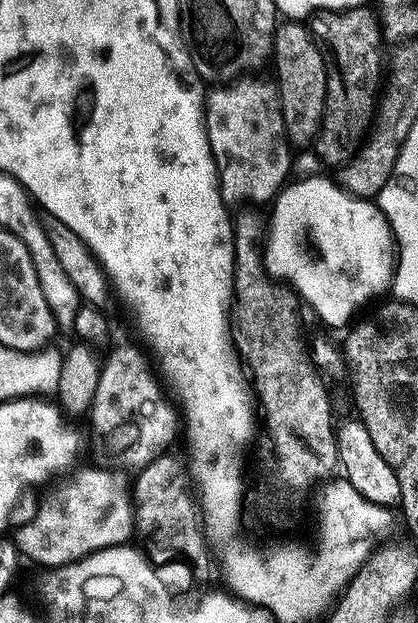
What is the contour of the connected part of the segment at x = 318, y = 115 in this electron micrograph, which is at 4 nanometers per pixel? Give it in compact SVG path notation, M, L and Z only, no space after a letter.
M283 22L275 29L273 37L273 57L275 56L274 83L279 90L279 105L283 111L283 121L288 137L298 140L314 141L319 129L323 127L323 111L327 109L327 62L325 53L314 31L303 22Z

